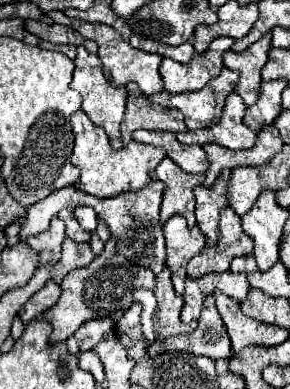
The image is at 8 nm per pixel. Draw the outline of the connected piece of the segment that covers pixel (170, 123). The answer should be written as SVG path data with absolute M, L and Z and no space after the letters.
M128 84L128 106L126 116L122 120L122 140L124 146L132 142L132 132L136 130L154 130L154 132L182 132L186 130L184 116L180 110L162 108L152 104L136 84Z

